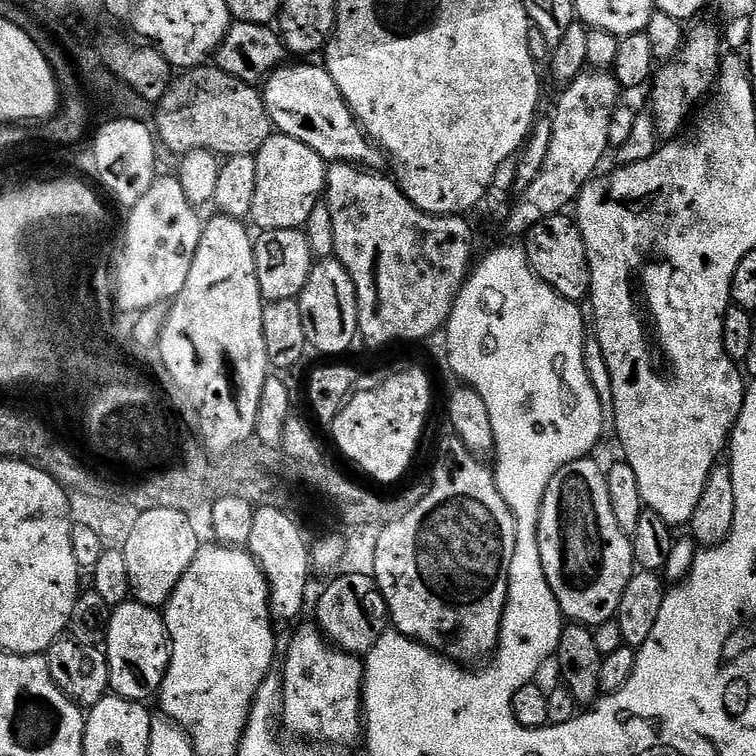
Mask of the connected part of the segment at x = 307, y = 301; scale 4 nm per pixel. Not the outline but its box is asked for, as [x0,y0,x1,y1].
[298,258,358,358]

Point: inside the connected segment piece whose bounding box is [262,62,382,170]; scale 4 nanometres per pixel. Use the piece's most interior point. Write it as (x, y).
(303, 102)

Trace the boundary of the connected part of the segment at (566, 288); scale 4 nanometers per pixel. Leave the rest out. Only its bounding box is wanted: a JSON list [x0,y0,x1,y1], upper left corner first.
[526,215,592,302]

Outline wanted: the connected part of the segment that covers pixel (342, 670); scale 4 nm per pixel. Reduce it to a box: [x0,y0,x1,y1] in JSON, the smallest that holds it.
[282,627,364,742]

